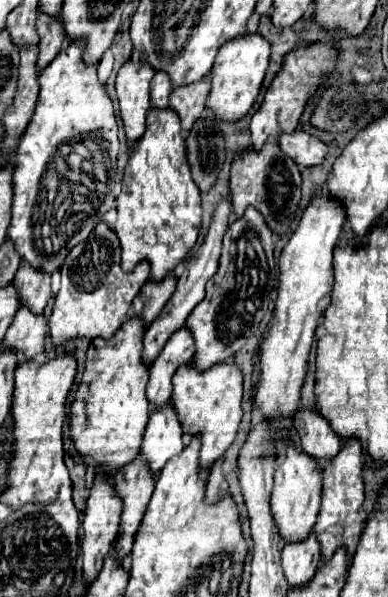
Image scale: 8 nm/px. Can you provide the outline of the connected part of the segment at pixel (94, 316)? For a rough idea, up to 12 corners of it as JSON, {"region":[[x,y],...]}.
{"region":[[103,221],[61,267],[49,329],[111,337],[149,277]]}

